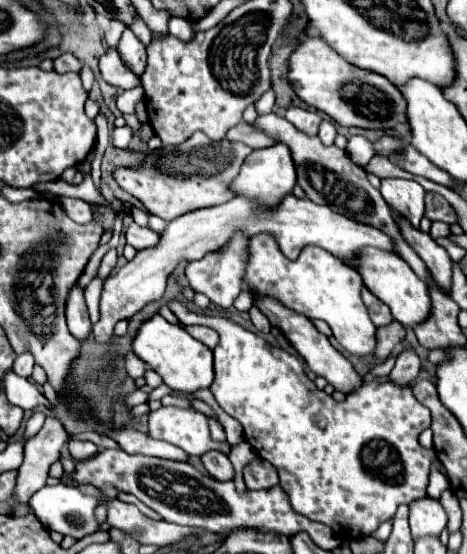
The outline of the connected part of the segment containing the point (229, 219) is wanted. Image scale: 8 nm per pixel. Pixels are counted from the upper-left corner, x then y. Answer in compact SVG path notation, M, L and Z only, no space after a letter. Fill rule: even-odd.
M287 194L283 202L277 206L277 210L273 212L255 210L255 206L245 198L233 198L225 204L199 208L183 214L181 218L171 220L155 246L149 246L147 250L139 250L131 262L127 262L115 276L109 276L105 280L103 292L101 292L101 318L93 326L93 340L97 344L109 342L113 336L113 328L119 320L131 318L145 304L157 302L163 298L167 278L179 262L203 258L207 252L221 248L239 230L243 230L249 236L255 236L259 232L273 234L275 240L279 242L281 252L289 260L295 260L301 248L309 244L329 250L347 266L353 266L353 262L359 258L359 252L369 246L385 252L395 252L395 240L389 238L389 234L385 234L383 230L349 220L341 214L335 214L329 206L317 206L307 198L295 198L293 194Z

